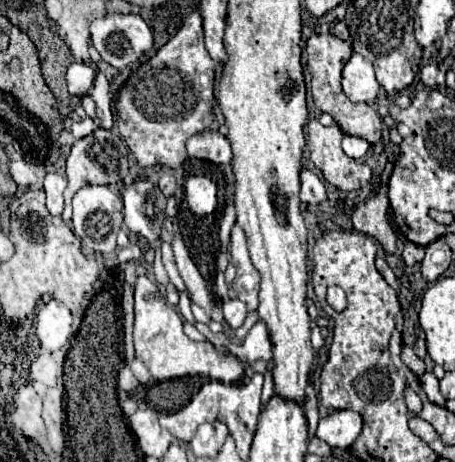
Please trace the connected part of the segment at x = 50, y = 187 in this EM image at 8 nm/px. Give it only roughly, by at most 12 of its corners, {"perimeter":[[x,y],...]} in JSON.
{"perimeter":[[49,173],[45,177],[47,209],[63,213],[67,177]]}

